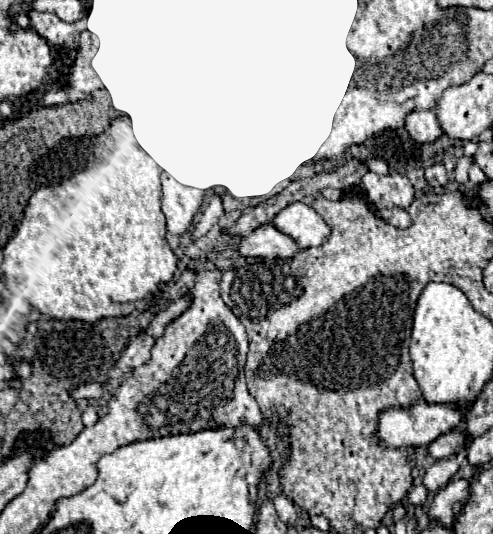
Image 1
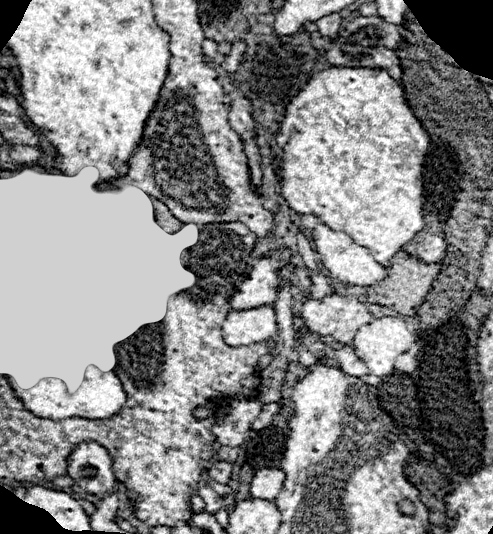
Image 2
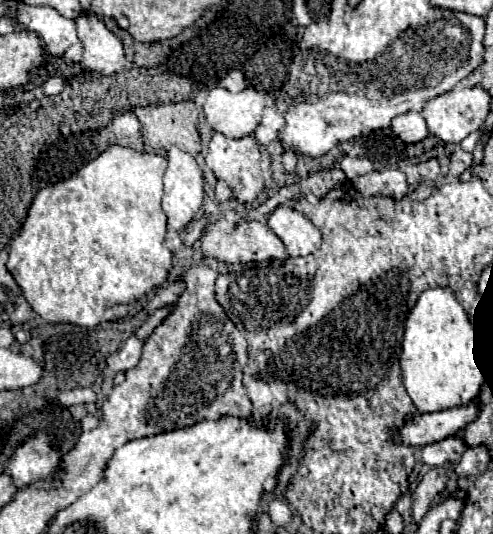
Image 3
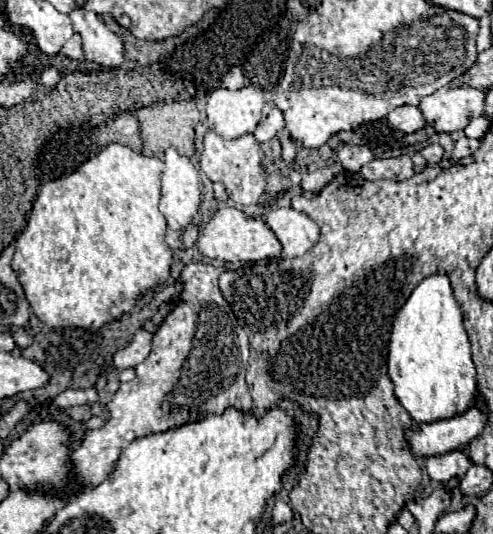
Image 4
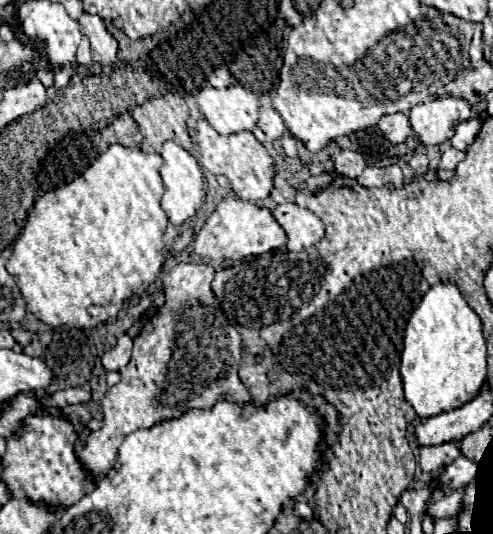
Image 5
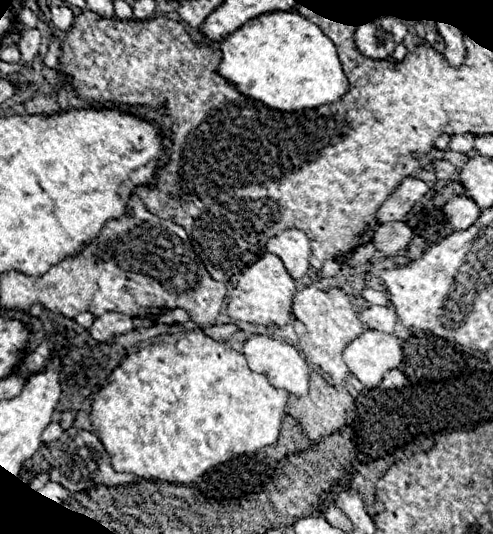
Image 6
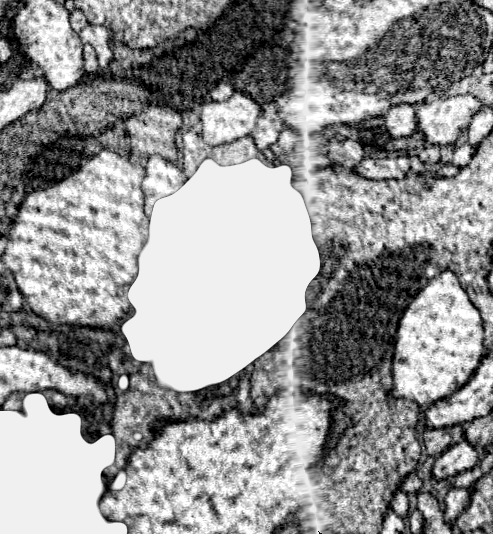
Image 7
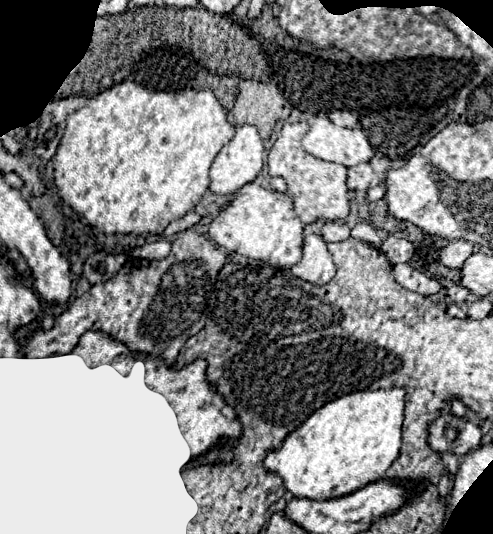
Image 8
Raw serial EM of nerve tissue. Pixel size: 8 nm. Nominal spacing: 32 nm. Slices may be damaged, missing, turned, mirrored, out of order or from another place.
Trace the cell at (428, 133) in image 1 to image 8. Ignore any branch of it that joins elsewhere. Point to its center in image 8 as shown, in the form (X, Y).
(457, 252)

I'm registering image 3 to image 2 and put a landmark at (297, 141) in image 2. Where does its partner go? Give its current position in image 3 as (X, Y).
(114, 297)

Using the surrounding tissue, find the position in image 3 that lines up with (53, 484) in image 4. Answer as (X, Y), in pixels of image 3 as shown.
(55, 486)

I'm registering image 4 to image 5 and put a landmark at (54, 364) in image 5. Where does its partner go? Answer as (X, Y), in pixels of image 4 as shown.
(55, 366)

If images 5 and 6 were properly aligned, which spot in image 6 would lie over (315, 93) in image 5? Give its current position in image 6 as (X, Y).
(441, 298)

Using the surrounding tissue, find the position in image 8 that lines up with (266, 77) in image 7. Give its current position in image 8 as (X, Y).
(395, 136)

